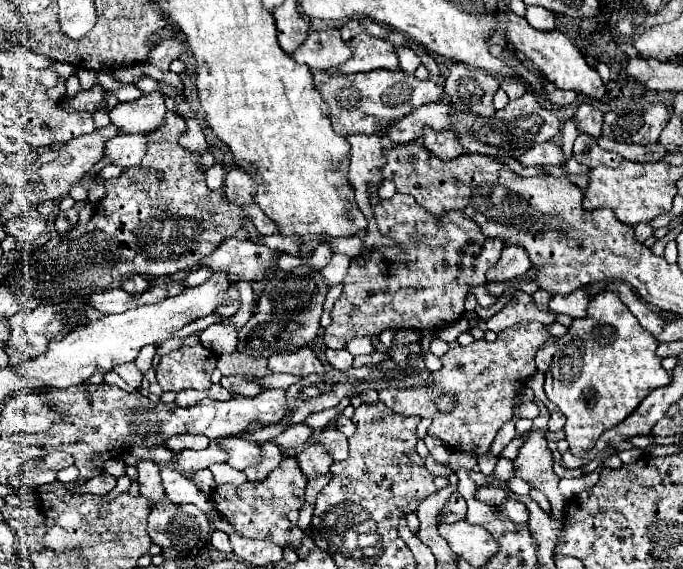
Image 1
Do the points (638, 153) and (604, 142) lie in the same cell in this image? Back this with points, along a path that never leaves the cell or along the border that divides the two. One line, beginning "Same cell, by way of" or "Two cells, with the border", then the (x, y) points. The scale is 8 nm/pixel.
Same cell, by way of (621, 148)

